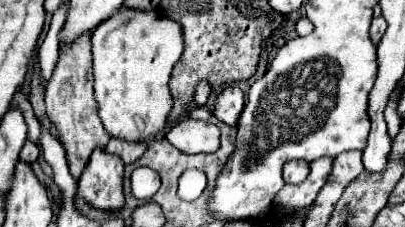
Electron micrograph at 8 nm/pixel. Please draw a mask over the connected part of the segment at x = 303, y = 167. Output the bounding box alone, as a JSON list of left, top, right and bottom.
[283,159,309,185]

